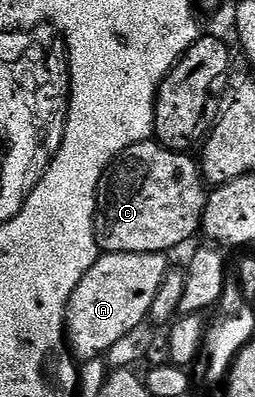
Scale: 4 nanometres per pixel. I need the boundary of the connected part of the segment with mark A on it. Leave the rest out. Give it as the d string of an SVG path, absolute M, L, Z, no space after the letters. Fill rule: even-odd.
M105 254L82 276L78 288L68 301L66 342L80 358L96 358L107 355L108 350L130 328L145 325L150 304L162 288L162 280L170 269L169 259L162 254Z

